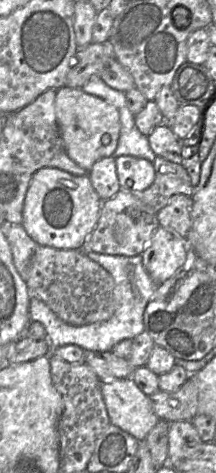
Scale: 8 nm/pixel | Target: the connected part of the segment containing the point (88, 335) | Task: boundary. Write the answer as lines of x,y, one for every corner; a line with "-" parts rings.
96,252
87,253
88,257
107,270
113,277
117,289
117,310
107,321
83,326
74,326
60,319
44,302
31,298
29,314
31,321
42,324
50,343
50,349
66,345
77,345
84,351
111,352
112,348
126,339
134,339
144,331
143,316
153,298
158,285
148,275
143,266
142,256
133,257
107,255

